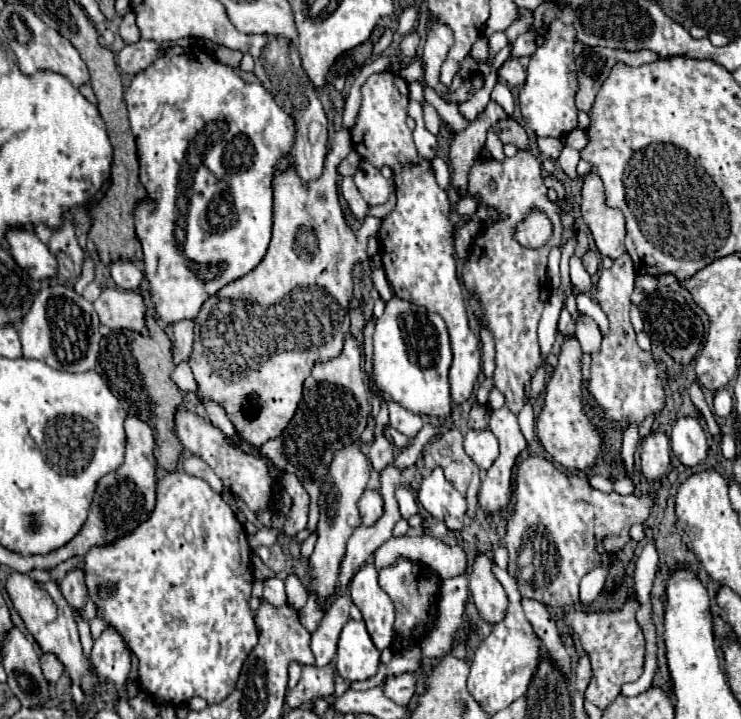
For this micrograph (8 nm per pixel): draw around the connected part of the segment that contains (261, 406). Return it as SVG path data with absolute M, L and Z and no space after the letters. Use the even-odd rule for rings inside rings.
M338 129L334 131L332 135L332 141L330 141L330 149L328 149L328 155L326 155L326 165L324 165L324 173L322 177L314 179L314 181L308 181L308 183L302 183L302 179L298 177L296 169L294 167L288 167L286 171L282 173L276 173L274 175L274 181L272 181L272 189L274 189L274 227L272 227L272 241L270 241L270 247L268 247L268 253L264 255L264 259L250 271L246 273L246 277L240 277L238 281L232 281L230 285L224 285L216 299L212 297L210 301L204 303L198 319L194 319L194 351L188 359L188 365L194 373L194 379L198 383L198 395L206 397L206 399L214 399L218 401L230 421L236 425L236 429L242 433L242 437L252 443L254 447L260 447L264 445L266 441L278 437L286 425L290 423L290 419L294 417L296 413L296 407L302 399L302 385L304 385L304 379L310 375L310 369L316 361L324 361L324 359L330 359L330 357L336 357L340 355L342 351L342 343L348 335L348 329L350 329L350 317L348 317L348 301L352 297L352 289L354 289L354 281L352 281L352 271L354 271L354 265L360 263L360 261L366 261L366 243L368 243L371 237L378 235L378 229L380 229L380 219L367 215L358 231L352 231L344 219L344 213L342 213L342 207L340 207L340 201L338 201L338 189L336 189L336 181L338 181L338 173L336 173L336 167L342 159L348 157L348 153L352 151L352 139L350 139L350 131L348 129ZM228 299L232 301L248 301L248 303L254 303L254 307L228 307ZM250 399L256 399L258 401L258 409L252 413L250 409Z

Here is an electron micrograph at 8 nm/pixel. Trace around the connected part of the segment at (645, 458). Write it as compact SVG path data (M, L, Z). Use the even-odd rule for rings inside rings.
M664 431L650 433L642 443L640 473L648 483L662 481L670 467L670 445Z

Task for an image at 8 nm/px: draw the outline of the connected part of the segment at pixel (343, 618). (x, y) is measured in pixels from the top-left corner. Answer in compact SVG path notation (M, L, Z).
M344 591L334 603L332 607L326 611L326 615L322 617L318 629L312 633L312 639L310 639L310 649L314 653L314 665L316 667L324 667L328 665L334 655L336 655L336 643L338 643L338 637L340 637L340 631L344 627L344 623L350 619L348 611L350 611L350 605L352 605L352 599L350 599L350 593Z

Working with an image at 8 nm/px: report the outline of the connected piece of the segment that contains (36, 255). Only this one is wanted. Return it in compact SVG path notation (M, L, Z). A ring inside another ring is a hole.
M26 227L8 229L6 243L8 243L8 251L12 253L14 261L18 261L18 265L22 265L22 269L26 269L32 279L40 281L40 279L48 279L56 275L58 271L56 257L36 237L34 231Z

